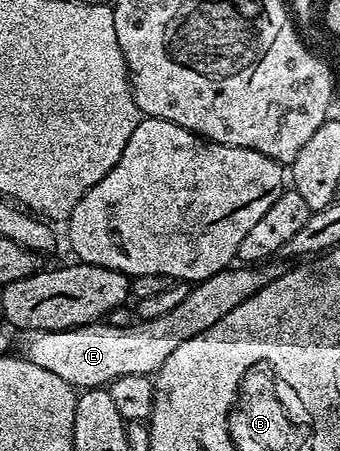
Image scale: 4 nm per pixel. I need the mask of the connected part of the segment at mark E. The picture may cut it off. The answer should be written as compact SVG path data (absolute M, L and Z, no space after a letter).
M264 261L258 265L232 265L224 271L213 273L208 279L198 280L188 290L185 301L181 301L181 305L176 305L170 313L135 321L132 327L114 327L107 323L111 321L100 321L84 323L67 331L44 329L34 332L27 343L25 357L33 365L41 365L41 369L57 373L61 381L76 389L106 388L115 378L129 374L154 376L165 357L169 357L169 353L173 353L173 349L177 349L181 341L189 341L189 337L205 333L210 327L217 325L221 317L237 309L237 305L256 295L274 279L283 276L284 264L275 262L279 261Z

